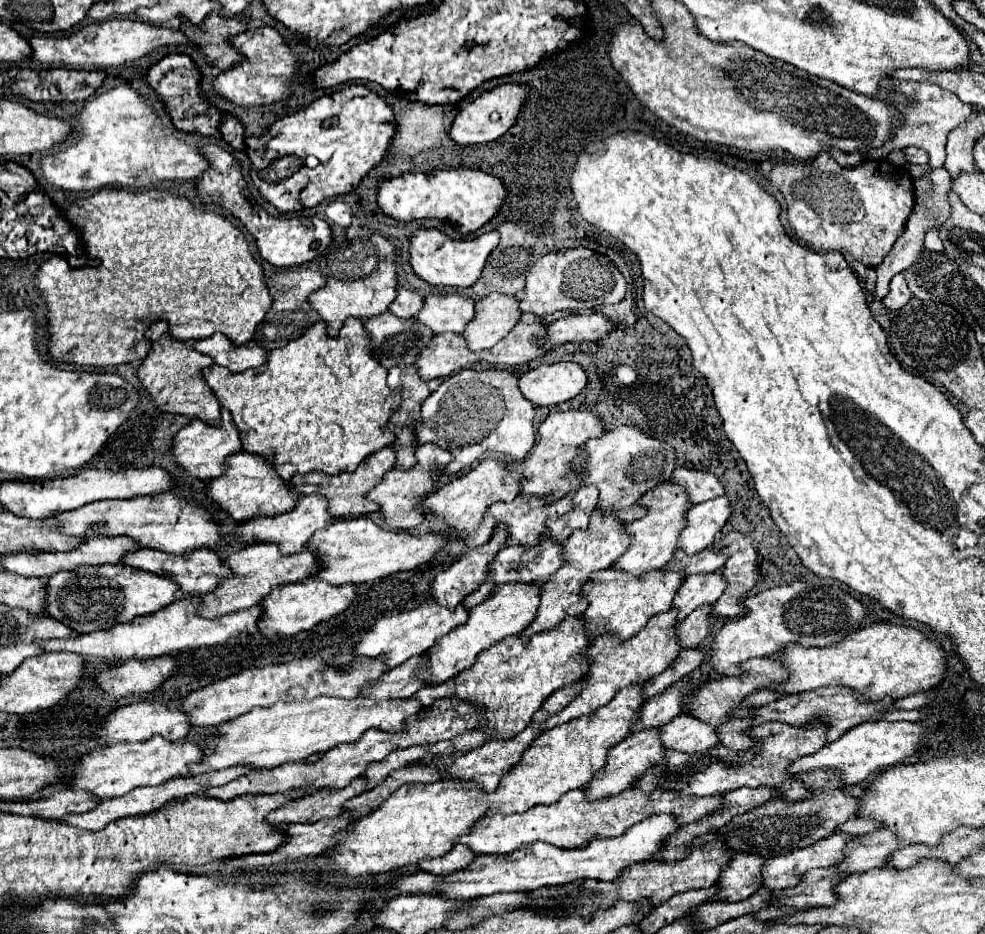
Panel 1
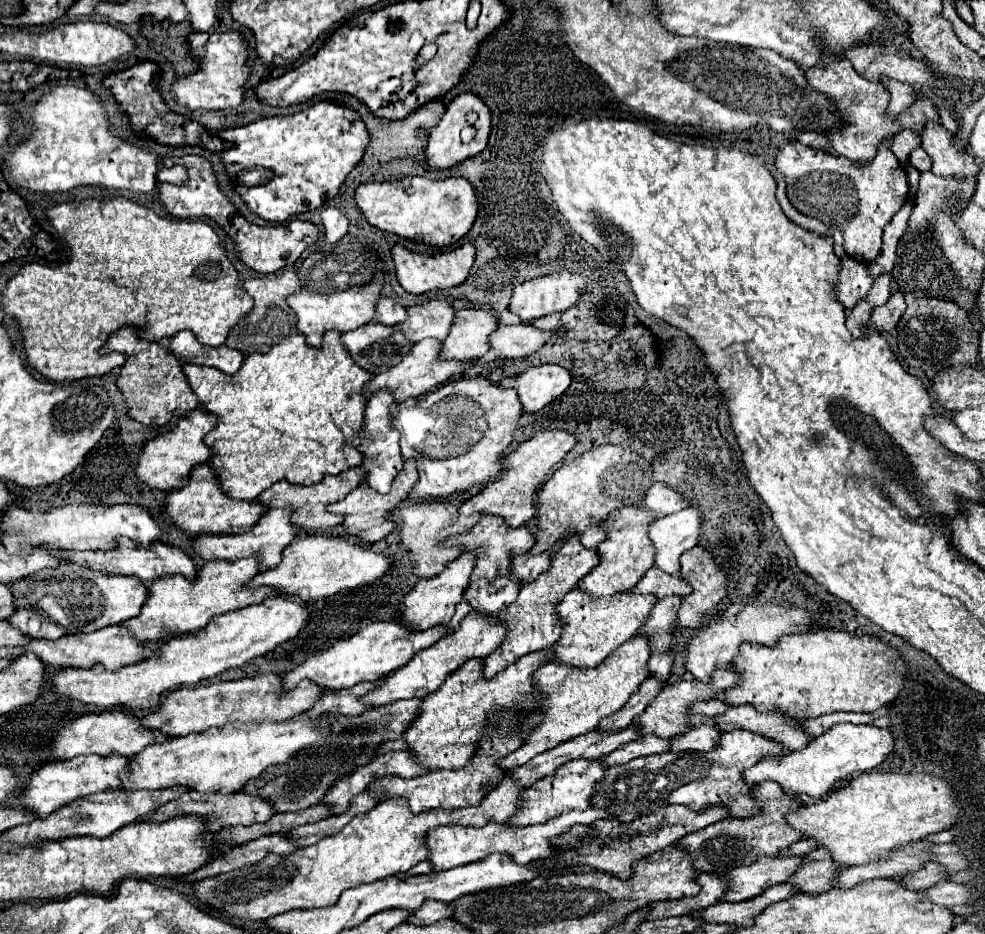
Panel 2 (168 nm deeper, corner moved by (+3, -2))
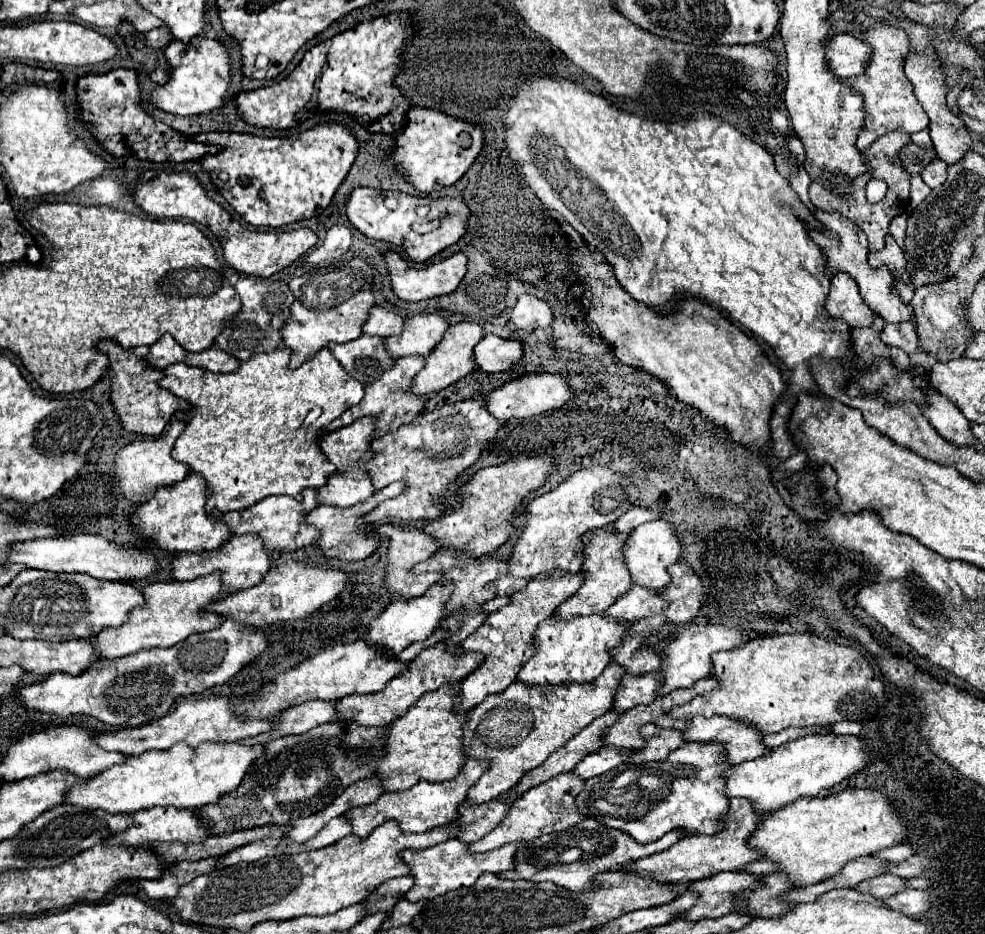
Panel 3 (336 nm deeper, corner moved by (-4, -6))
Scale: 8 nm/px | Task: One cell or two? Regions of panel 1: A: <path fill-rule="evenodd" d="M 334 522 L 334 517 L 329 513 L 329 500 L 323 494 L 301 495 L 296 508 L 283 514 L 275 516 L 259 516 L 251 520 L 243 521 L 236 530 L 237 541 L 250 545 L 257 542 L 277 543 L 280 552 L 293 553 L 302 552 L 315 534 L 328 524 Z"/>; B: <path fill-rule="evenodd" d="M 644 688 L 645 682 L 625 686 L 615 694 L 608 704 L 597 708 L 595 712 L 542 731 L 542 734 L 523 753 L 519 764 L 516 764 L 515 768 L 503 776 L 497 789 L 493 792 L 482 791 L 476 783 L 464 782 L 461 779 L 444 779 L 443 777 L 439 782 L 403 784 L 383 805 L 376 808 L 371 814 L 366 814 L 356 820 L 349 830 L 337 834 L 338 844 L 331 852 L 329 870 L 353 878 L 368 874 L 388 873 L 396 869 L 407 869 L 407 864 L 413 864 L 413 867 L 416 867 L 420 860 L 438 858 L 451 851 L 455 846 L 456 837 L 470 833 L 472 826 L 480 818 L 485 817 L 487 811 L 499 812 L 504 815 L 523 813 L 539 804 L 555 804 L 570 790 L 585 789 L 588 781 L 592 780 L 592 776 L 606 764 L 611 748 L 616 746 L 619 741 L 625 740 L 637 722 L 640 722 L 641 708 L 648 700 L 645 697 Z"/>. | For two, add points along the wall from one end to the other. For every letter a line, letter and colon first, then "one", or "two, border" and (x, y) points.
A: one
B: one

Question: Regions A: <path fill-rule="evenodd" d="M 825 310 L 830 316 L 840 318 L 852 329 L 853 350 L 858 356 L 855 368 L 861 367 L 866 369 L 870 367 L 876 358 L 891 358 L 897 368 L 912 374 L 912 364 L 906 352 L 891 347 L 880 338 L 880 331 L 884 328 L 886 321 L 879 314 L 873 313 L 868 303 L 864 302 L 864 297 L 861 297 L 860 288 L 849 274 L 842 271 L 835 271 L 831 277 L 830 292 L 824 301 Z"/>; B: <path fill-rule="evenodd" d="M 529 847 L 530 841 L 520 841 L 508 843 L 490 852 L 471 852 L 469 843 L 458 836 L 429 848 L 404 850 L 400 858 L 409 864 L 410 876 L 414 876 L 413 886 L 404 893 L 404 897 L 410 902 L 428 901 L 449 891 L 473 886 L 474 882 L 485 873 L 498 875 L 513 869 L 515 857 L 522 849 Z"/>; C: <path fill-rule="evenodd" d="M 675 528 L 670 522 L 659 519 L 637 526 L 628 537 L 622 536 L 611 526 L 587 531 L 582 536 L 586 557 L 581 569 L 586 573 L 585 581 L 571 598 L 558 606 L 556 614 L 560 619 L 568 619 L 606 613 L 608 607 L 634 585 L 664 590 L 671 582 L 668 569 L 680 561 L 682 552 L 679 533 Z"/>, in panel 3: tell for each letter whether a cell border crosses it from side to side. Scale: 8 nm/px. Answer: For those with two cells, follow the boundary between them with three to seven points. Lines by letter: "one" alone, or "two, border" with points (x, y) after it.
A: two, border (874, 313), (870, 324), (852, 329)
B: one
C: two, border (626, 537), (623, 546), (624, 562), (634, 584)

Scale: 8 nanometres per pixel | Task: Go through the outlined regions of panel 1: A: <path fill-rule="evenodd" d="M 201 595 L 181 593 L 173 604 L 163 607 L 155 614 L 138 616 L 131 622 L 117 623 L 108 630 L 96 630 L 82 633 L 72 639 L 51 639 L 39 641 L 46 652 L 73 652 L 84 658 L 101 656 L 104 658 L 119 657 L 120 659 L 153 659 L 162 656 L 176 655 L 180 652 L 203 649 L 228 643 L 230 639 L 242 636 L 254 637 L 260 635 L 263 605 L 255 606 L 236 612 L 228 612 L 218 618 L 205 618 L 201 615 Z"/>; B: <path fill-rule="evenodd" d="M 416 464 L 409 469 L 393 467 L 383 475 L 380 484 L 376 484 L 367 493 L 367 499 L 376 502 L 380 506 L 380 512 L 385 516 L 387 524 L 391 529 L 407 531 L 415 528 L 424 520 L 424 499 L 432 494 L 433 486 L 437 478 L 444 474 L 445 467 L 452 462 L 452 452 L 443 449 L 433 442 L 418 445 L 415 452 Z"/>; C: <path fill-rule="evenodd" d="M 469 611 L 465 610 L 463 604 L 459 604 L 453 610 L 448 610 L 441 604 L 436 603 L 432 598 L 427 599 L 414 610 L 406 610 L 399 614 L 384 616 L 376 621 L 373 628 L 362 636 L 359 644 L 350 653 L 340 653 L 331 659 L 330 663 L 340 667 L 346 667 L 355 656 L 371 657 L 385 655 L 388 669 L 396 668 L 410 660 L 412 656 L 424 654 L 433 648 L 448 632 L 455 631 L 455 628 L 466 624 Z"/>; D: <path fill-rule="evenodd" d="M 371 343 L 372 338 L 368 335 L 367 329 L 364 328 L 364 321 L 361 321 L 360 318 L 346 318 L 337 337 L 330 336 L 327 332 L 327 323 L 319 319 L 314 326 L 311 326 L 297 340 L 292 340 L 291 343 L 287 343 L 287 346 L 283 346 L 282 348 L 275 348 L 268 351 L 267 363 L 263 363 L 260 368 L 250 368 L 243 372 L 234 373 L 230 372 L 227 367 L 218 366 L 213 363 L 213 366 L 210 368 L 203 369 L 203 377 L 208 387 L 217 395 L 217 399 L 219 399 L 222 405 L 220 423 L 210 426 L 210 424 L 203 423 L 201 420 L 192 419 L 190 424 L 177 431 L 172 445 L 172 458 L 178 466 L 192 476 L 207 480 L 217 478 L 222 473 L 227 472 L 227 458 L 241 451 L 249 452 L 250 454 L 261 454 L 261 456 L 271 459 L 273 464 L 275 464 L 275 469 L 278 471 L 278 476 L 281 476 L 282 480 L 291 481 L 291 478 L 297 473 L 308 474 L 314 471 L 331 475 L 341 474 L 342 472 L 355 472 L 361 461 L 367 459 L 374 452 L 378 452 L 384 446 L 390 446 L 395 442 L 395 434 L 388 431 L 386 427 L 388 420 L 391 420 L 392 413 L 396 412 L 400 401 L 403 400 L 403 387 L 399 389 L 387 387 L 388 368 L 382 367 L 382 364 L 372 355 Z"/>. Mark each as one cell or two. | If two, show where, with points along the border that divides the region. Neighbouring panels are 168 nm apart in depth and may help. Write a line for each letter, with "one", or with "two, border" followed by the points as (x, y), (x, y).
A: one
B: one
C: one
D: two, border (222, 407), (231, 415), (232, 421), (239, 432), (243, 450)

